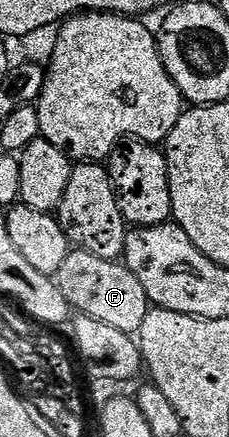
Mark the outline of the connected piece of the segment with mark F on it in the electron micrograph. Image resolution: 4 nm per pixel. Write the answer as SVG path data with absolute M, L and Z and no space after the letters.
M72 248L62 262L62 268L55 274L54 281L76 314L102 320L102 324L110 324L110 328L118 328L118 332L139 335L150 303L142 284L138 284L138 276L134 276L134 272L130 272L123 261L102 260L102 256Z

